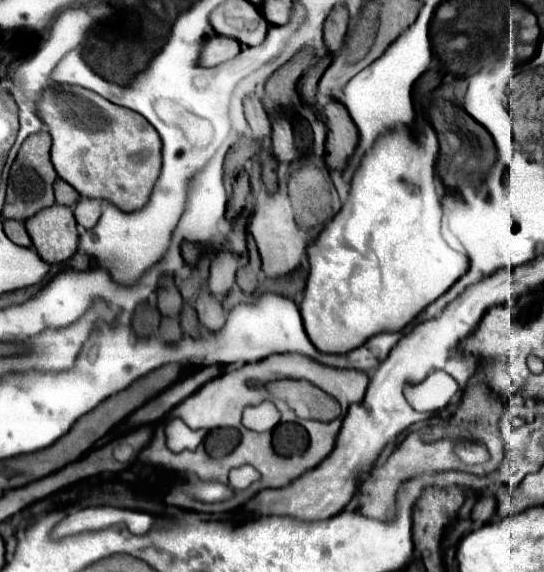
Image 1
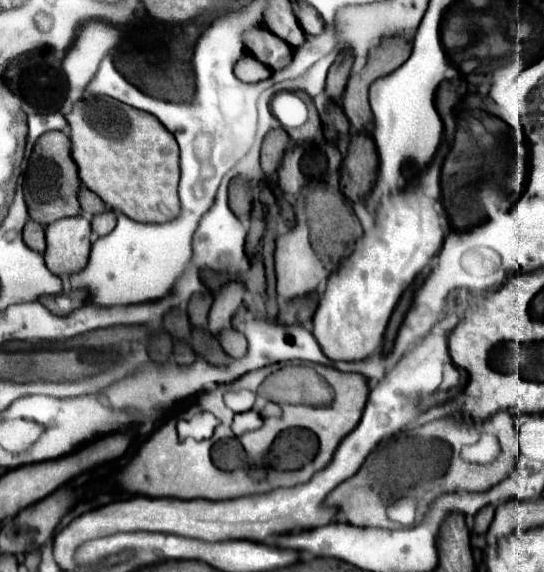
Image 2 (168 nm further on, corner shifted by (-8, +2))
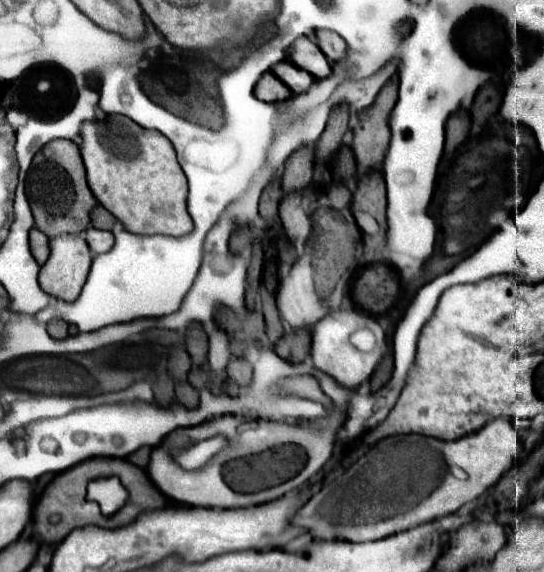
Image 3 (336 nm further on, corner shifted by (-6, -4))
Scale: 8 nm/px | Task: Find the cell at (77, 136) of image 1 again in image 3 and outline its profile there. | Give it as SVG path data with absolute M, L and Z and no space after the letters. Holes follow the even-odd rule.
M109 115L103 121L83 123L81 139L81 155L93 195L129 233L183 237L193 231L193 219L187 213L187 179L165 135L143 129L129 117Z

